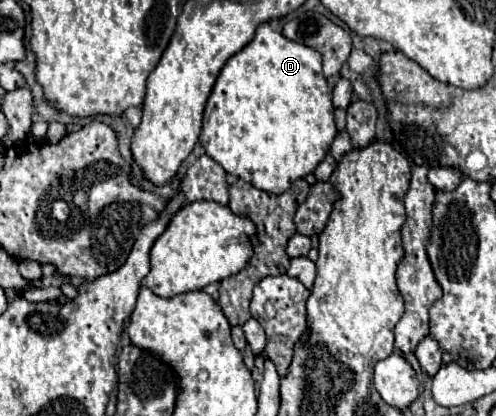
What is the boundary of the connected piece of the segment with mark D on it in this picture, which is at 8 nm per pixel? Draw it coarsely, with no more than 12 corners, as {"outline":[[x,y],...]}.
{"outline":[[270,23],[222,67],[200,145],[274,195],[336,137],[316,49]]}

